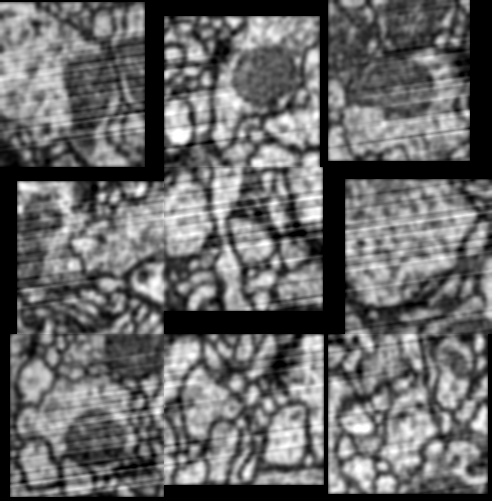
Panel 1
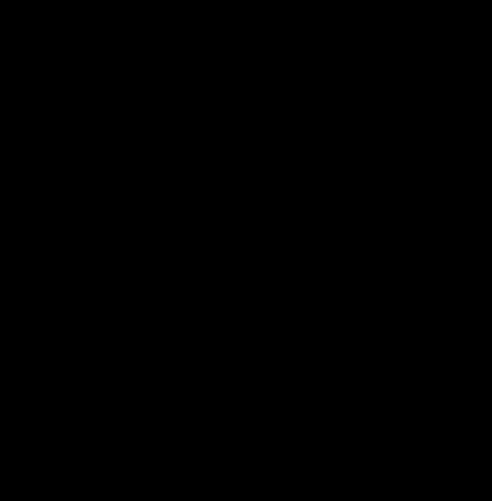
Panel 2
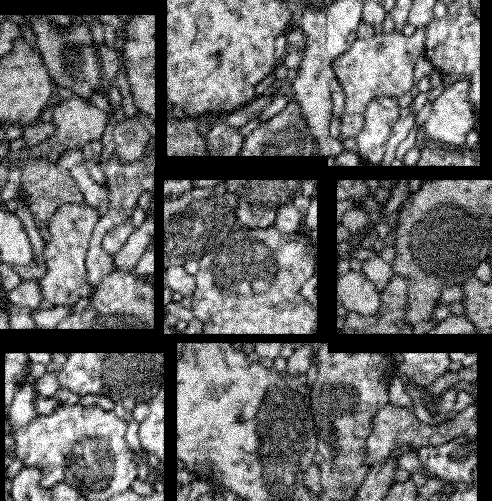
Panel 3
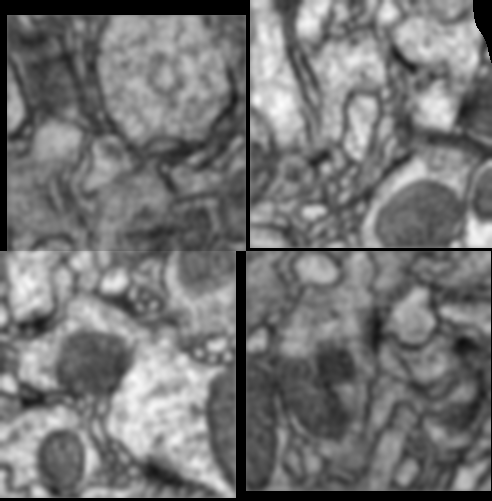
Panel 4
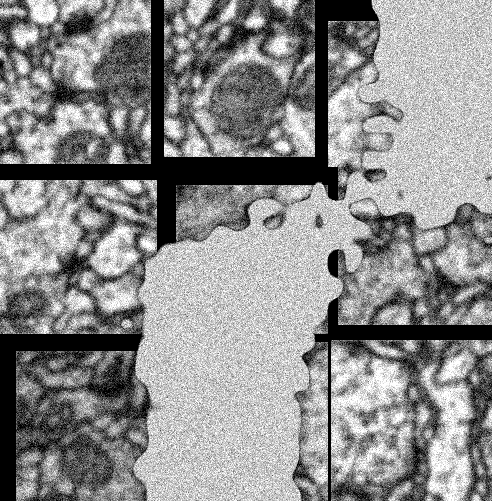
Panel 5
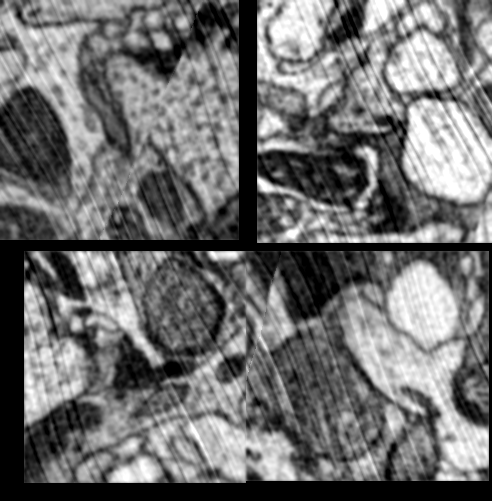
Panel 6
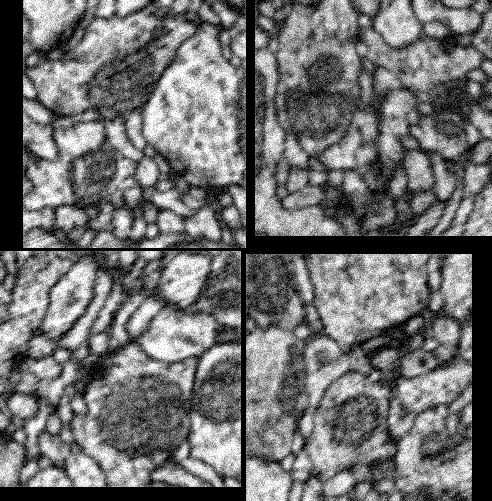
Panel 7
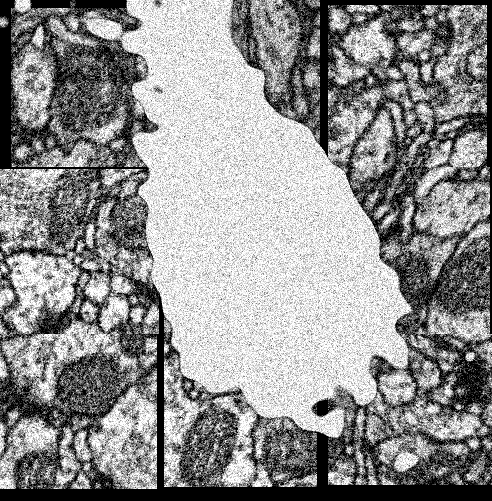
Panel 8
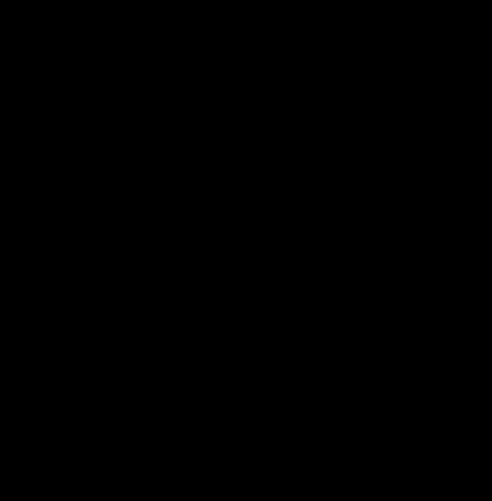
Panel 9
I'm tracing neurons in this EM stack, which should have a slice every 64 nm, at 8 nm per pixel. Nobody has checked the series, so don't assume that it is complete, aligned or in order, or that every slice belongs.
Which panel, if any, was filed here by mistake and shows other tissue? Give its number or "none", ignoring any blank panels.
6

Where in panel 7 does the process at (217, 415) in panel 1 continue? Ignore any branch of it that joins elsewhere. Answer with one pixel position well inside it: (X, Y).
(45, 264)

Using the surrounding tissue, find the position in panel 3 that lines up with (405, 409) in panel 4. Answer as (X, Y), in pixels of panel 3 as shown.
(405, 443)

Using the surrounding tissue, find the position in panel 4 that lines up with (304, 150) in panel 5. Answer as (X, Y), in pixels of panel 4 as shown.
(484, 260)

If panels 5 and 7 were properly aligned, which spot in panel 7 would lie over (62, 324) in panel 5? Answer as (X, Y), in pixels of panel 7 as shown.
(364, 92)

